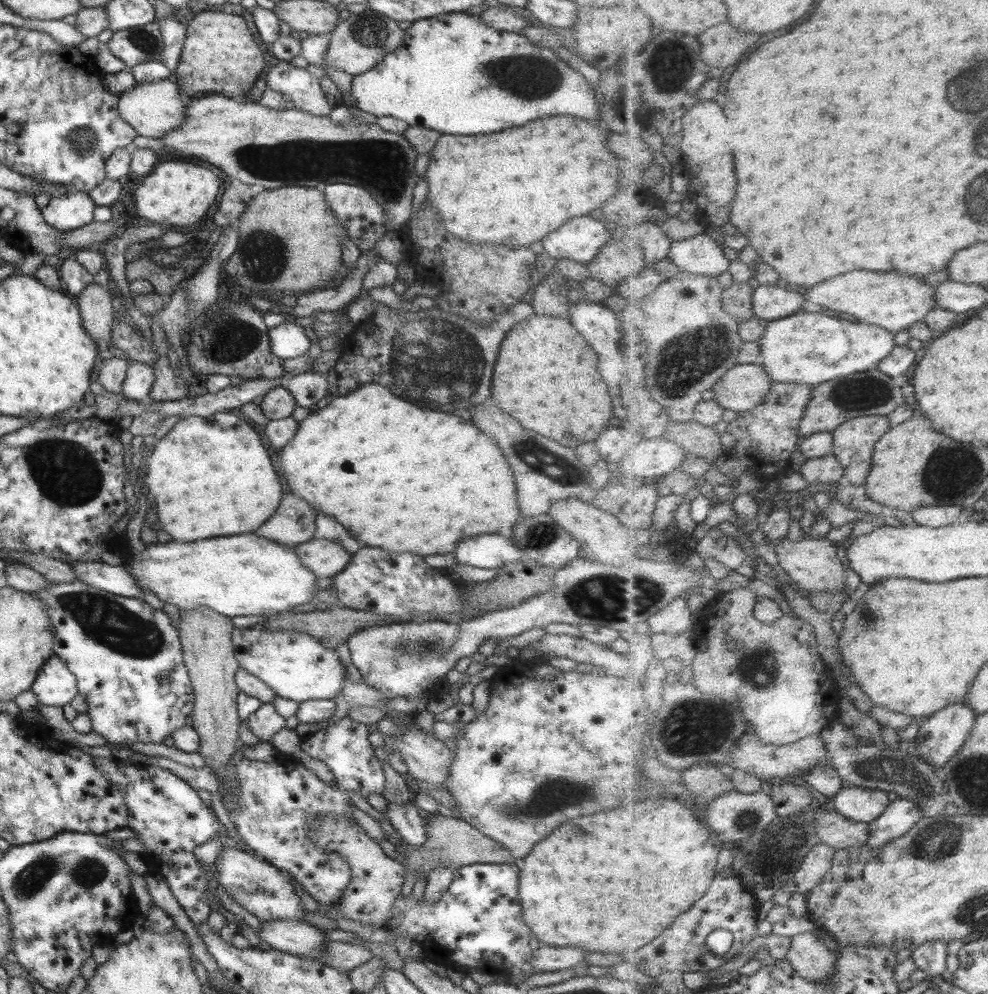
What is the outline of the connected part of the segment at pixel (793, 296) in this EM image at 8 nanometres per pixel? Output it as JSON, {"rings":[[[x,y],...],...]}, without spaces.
{"rings":[[[785,284],[755,285],[754,313],[767,320],[782,319],[807,309],[806,295],[791,291]]]}

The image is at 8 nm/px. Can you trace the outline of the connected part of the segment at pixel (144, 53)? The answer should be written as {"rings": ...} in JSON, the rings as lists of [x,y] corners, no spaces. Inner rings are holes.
{"rings":[[[145,23],[114,32],[106,42],[107,50],[127,69],[147,61],[160,61],[163,48],[157,23]]]}

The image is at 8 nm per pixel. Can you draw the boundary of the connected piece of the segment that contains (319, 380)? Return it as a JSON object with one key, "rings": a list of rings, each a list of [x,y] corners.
{"rings":[[[307,370],[298,373],[290,379],[284,381],[284,389],[294,398],[296,406],[313,409],[315,403],[323,397],[327,397],[326,375]]]}

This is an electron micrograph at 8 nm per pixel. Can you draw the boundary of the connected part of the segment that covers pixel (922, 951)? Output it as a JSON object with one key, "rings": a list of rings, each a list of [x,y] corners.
{"rings":[[[931,941],[911,949],[909,957],[917,969],[926,975],[942,975],[947,971],[948,944],[945,941]]]}

